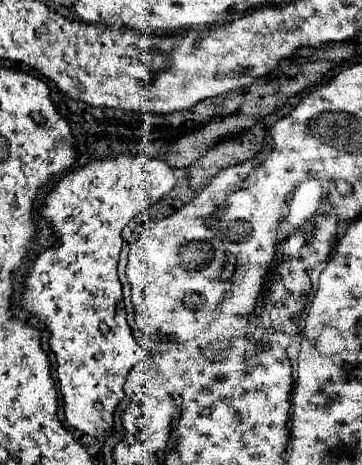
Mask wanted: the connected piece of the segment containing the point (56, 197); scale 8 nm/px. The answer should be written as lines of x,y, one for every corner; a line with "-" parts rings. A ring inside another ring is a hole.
119,155
117,159
93,161
69,175
65,175
45,199
43,217
53,225
57,233
57,247
43,251
29,269
23,293
23,305
29,313
37,315
51,331
51,351
57,357
57,373
61,383
61,395
65,403
65,419
71,427
85,435
101,439
105,431
113,427
113,411
123,399
123,383
129,369
141,361
147,353
135,341
131,327
125,321
121,283
117,277
117,261
123,245
123,227
153,203
158,203
173,187
175,173
161,159
149,159
145,155

